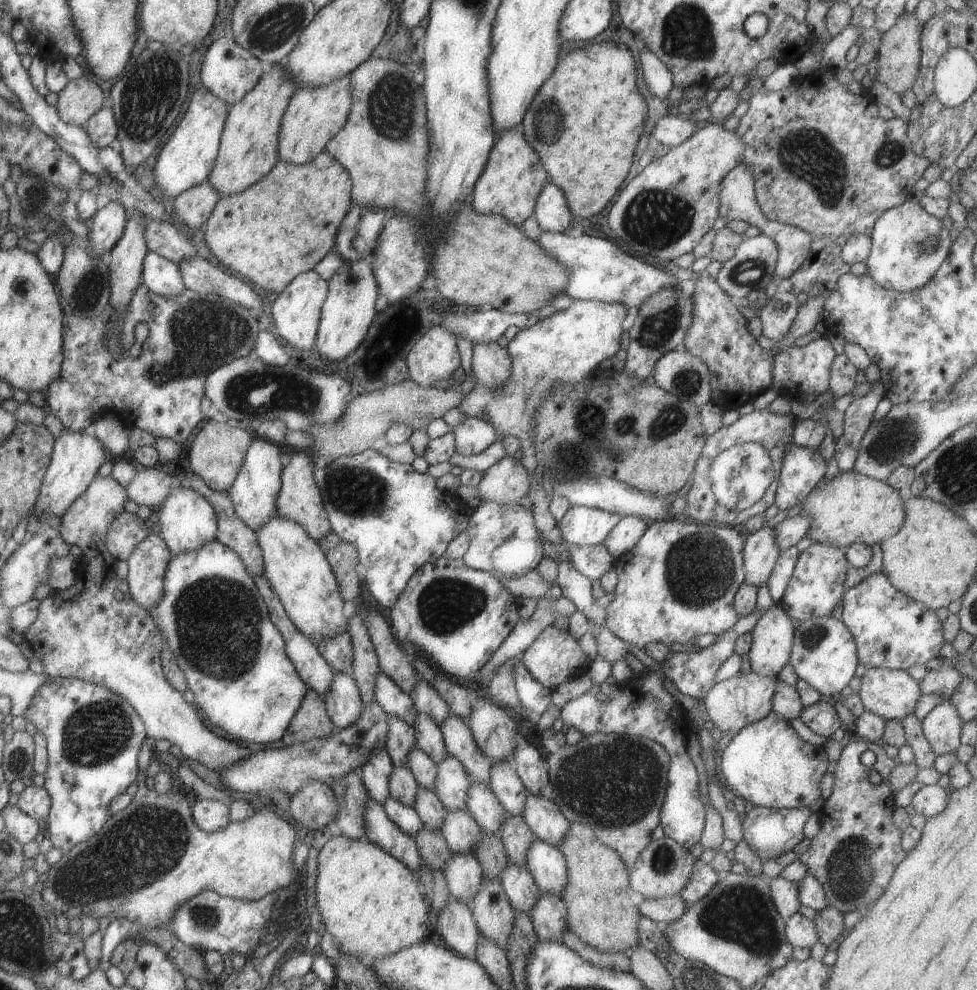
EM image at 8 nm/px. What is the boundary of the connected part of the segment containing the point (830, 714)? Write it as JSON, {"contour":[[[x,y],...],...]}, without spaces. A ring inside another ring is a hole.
{"contour":[[[824,698],[809,707],[804,707],[798,717],[814,734],[828,739],[842,725],[837,716],[832,699]]]}

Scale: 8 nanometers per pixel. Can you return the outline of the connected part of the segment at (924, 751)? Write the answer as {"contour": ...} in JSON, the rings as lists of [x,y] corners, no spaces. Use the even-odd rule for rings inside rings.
{"contour":[[[913,713],[905,716],[901,721],[905,743],[915,756],[914,764],[917,768],[931,767],[936,755],[931,751],[925,736],[922,734],[922,723]]]}

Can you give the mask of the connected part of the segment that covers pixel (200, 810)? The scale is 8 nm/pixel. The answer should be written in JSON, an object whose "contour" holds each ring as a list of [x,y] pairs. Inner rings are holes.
{"contour":[[[219,800],[192,801],[190,812],[194,824],[207,833],[222,830],[230,822],[228,808]]]}

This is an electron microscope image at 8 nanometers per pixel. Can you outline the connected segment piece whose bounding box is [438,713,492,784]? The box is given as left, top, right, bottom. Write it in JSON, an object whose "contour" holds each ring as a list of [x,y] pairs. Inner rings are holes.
{"contour":[[[450,713],[438,728],[442,733],[445,751],[457,758],[469,778],[488,784],[492,761],[476,746],[465,722]]]}

